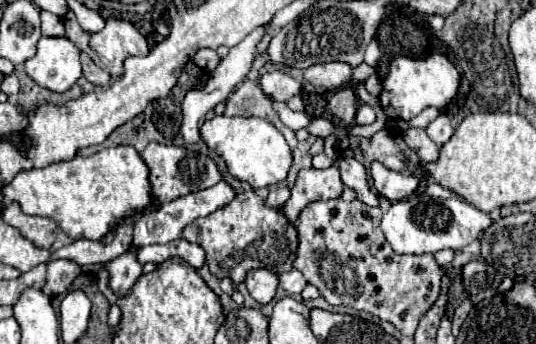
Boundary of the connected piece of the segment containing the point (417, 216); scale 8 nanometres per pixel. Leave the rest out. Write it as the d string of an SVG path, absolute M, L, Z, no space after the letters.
M412 195L408 199L396 201L382 217L382 233L396 253L424 255L436 253L440 249L462 249L482 235L482 231L492 225L492 217L474 209L460 199L432 199L424 195Z

